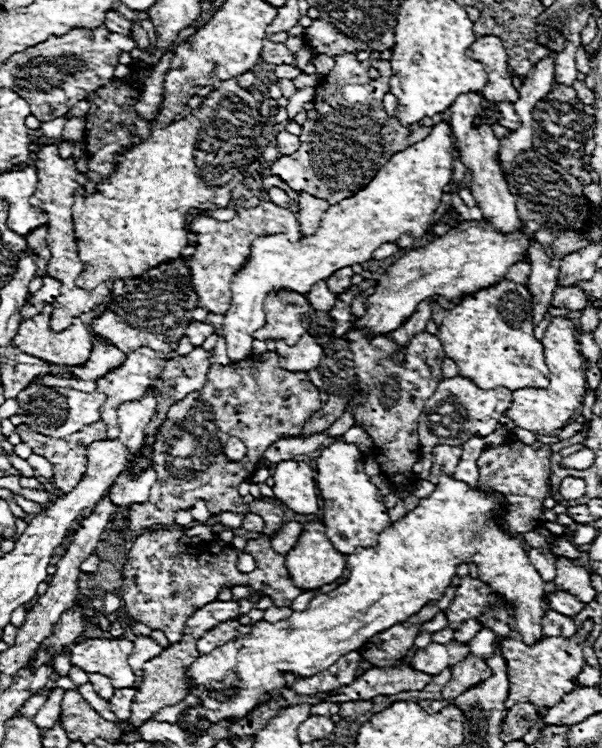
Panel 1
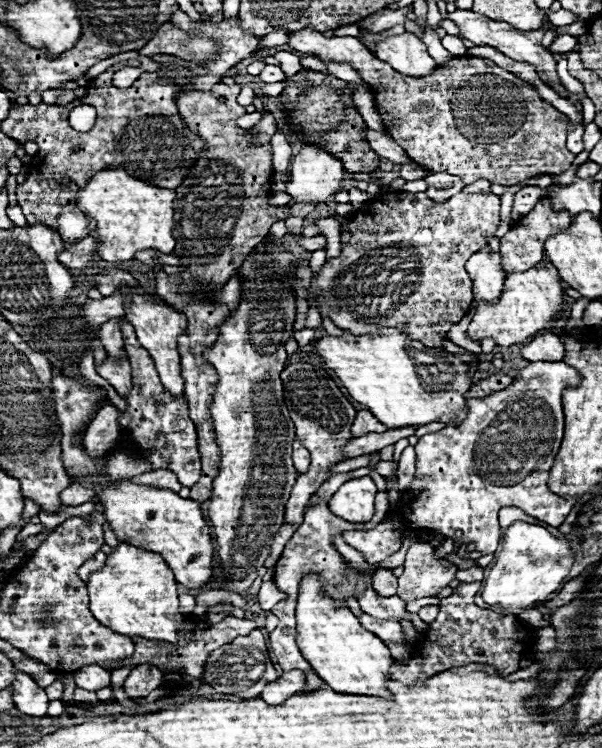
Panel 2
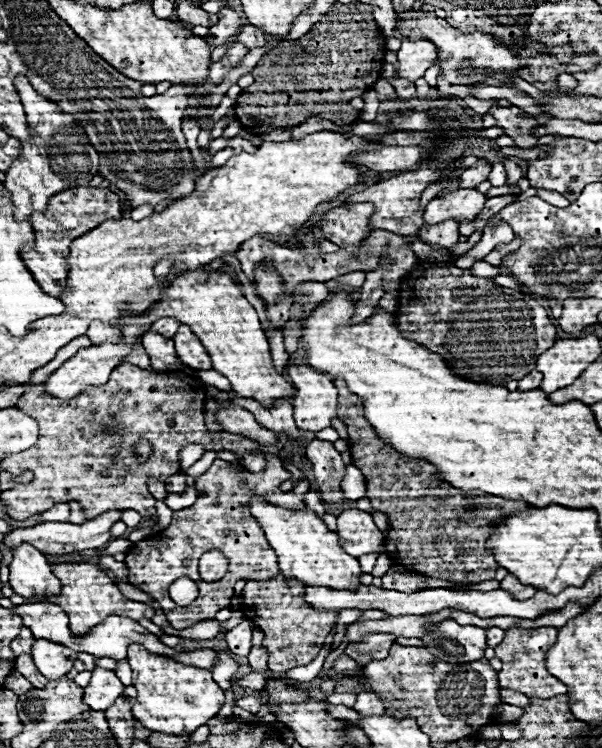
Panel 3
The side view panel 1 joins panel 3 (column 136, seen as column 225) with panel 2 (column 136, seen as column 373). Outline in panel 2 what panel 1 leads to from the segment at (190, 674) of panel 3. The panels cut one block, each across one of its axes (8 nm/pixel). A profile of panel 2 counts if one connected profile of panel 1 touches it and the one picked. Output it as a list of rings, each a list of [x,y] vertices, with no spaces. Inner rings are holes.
[[[120,544],[108,556],[106,566],[94,572],[86,584],[90,594],[90,610],[100,624],[128,638],[142,636],[170,644],[178,642],[184,616],[178,612],[178,588],[174,574],[160,554],[130,544]]]

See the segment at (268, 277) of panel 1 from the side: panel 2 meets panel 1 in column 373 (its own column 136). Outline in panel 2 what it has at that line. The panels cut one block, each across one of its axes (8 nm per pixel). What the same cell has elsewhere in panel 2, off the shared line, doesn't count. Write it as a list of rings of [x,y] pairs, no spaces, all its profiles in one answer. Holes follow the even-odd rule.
[[[108,168],[100,170],[84,188],[80,188],[76,202],[80,210],[98,224],[100,258],[106,262],[128,262],[134,260],[140,250],[154,248],[162,254],[170,254],[174,250],[174,198],[174,190],[148,186],[146,182],[128,176],[124,170]]]

